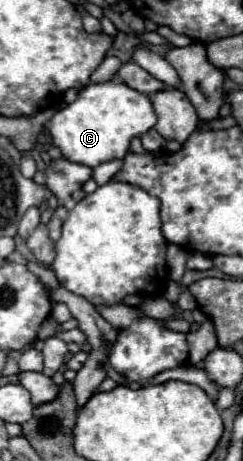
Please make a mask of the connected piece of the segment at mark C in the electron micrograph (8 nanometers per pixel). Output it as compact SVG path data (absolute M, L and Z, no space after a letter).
M100 82L88 84L80 90L78 100L56 112L50 120L52 142L62 150L62 156L70 162L78 162L96 168L102 162L124 158L132 138L142 136L156 124L152 102L146 94L130 88L124 82Z

